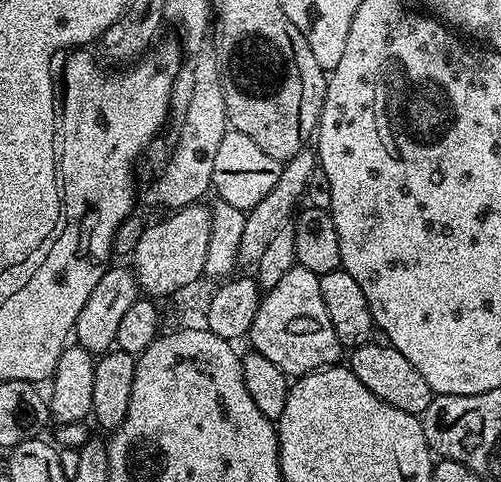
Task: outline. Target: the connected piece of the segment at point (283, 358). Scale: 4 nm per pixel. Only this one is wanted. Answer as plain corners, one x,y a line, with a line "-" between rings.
295,264
279,283
275,283
275,287
264,290
247,341
253,344
250,346
256,353
271,359
275,367
293,379
338,364
343,357
343,346
335,335
335,327
331,327
327,303
323,303
320,276

